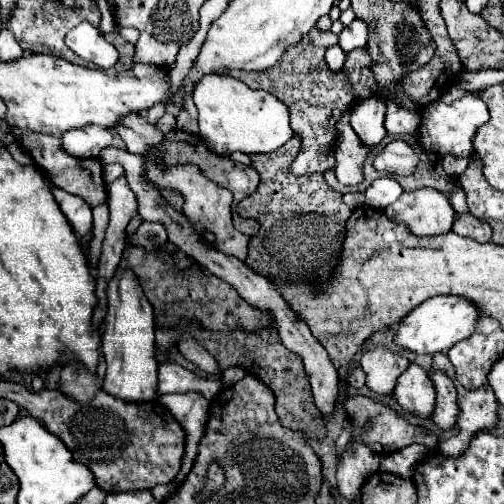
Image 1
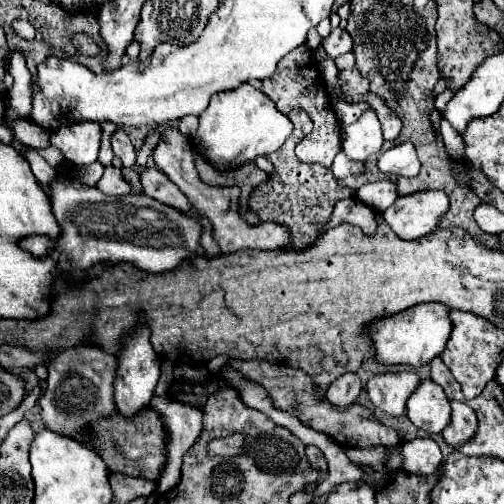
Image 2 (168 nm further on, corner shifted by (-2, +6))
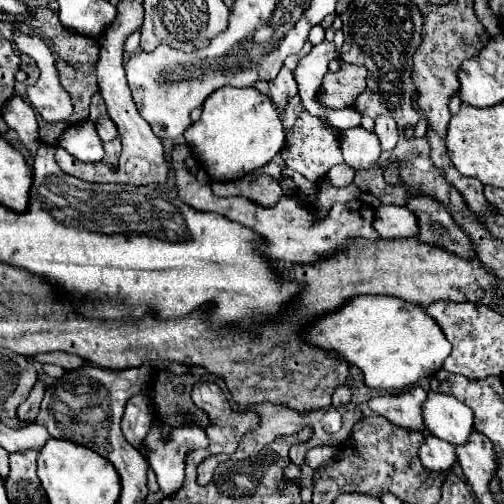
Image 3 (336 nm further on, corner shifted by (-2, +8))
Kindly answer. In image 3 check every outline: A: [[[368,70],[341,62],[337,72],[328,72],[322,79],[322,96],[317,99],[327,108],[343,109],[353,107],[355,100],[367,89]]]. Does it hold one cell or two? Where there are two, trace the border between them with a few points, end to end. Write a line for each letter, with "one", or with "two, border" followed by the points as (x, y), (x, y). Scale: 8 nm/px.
A: one

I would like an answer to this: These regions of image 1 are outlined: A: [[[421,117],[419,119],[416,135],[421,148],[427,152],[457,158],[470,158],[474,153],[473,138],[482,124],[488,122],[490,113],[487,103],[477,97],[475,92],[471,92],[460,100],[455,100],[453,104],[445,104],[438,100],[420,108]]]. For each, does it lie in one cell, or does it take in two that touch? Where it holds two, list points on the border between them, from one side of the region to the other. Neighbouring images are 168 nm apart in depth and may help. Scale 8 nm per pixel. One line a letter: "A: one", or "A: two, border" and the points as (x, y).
A: one

